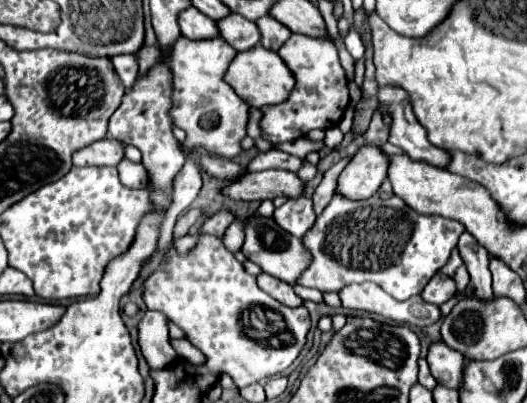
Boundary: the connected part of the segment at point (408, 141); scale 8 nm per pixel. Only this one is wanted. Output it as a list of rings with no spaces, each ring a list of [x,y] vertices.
[[[381,86],[377,100],[379,100],[379,112],[392,117],[388,142],[403,148],[411,160],[423,160],[427,164],[447,168],[449,154],[441,148],[435,148],[427,140],[427,132],[415,120],[409,96],[403,88]]]

